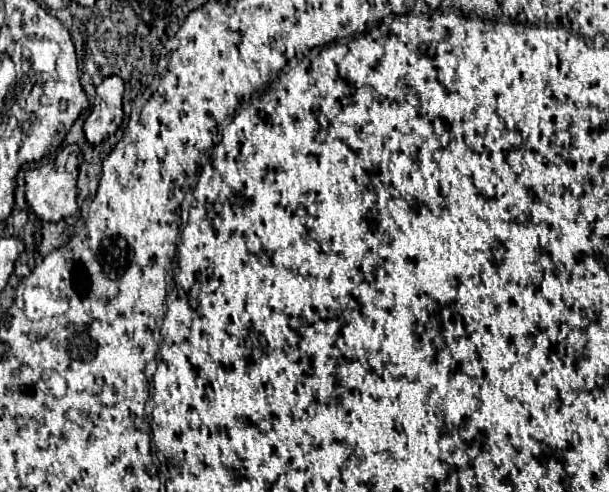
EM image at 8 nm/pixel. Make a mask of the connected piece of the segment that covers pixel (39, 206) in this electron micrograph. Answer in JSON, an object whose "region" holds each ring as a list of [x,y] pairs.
{"region":[[[70,144],[70,146],[62,148],[62,152],[56,156],[54,162],[44,164],[44,166],[34,168],[34,170],[28,170],[26,176],[24,176],[24,180],[26,180],[26,202],[36,212],[36,216],[42,218],[42,220],[58,222],[62,218],[74,216],[74,212],[78,210],[78,204],[76,204],[78,170],[76,168],[74,168],[74,172],[68,170],[70,154],[78,156],[78,162],[80,162],[80,146],[78,144]]]}

